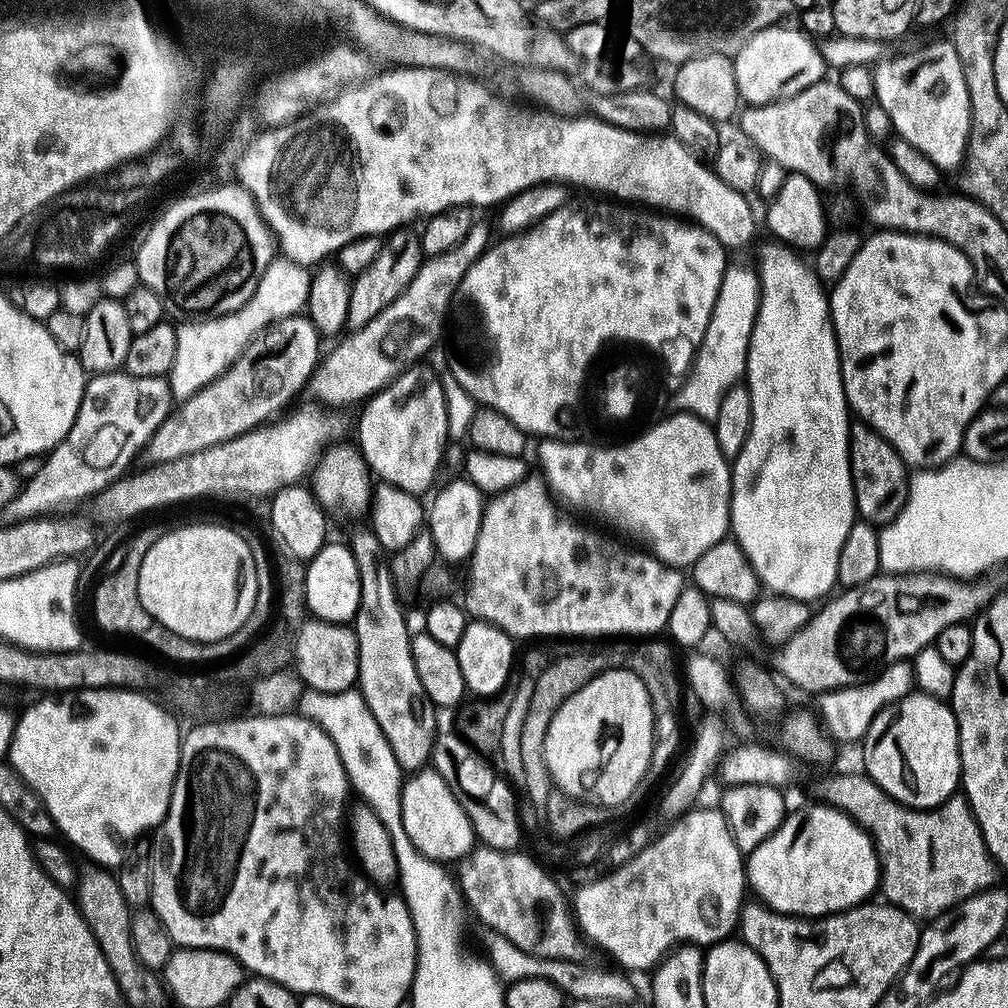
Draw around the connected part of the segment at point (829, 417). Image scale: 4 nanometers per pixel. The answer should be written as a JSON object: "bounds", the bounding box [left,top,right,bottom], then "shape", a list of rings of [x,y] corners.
{"bounds":[730,242,856,602],"shape":[[[771,242],[760,252],[760,305],[754,322],[754,330],[750,334],[750,346],[748,347],[748,371],[746,373],[746,387],[752,399],[752,425],[750,434],[746,438],[746,446],[731,461],[732,470],[732,497],[730,498],[730,525],[731,539],[746,554],[754,574],[759,578],[769,593],[777,596],[789,596],[795,600],[813,602],[819,596],[827,597],[837,587],[838,581],[838,554],[842,554],[842,542],[846,542],[846,534],[850,534],[850,526],[855,524],[856,499],[854,498],[854,486],[850,474],[850,458],[848,457],[848,430],[850,427],[850,409],[848,400],[844,396],[842,386],[842,374],[840,373],[840,351],[836,345],[836,332],[832,328],[832,310],[830,296],[825,285],[816,277],[807,263],[799,260],[793,249],[779,243]]]}

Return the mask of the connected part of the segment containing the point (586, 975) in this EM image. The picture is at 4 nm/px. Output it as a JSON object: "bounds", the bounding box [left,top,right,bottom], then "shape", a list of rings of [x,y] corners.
{"bounds":[484,932,636,1005],"shape":[[[488,932],[484,944],[488,947],[486,959],[492,969],[500,976],[501,981],[511,982],[522,978],[546,978],[563,989],[565,997],[572,1000],[613,1000],[627,1005],[636,996],[636,988],[627,980],[629,977],[623,971],[611,972],[608,968],[591,968],[588,962],[568,962],[558,958],[538,958],[534,954],[526,954],[514,946],[502,934]]]}

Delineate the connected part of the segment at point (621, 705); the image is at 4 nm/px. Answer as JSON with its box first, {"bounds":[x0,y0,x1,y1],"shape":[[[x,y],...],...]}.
{"bounds":[544,668,654,806],"shape":[[[611,668],[598,674],[582,690],[578,690],[554,714],[545,732],[544,758],[549,777],[559,791],[585,804],[614,806],[633,799],[636,787],[645,783],[644,775],[652,757],[654,722],[652,699],[644,679],[631,668]]]}

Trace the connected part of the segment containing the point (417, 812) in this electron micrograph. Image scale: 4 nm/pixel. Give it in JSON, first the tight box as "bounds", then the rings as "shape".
{"bounds":[402,766,477,862],"shape":[[[425,766],[405,779],[402,822],[406,822],[406,834],[410,834],[410,842],[414,842],[414,846],[418,846],[418,850],[422,850],[422,854],[431,860],[459,862],[477,843],[476,832],[470,818],[466,818],[466,810],[458,806],[458,798],[454,798],[450,786],[442,782],[442,774],[438,774],[431,766]]]}

